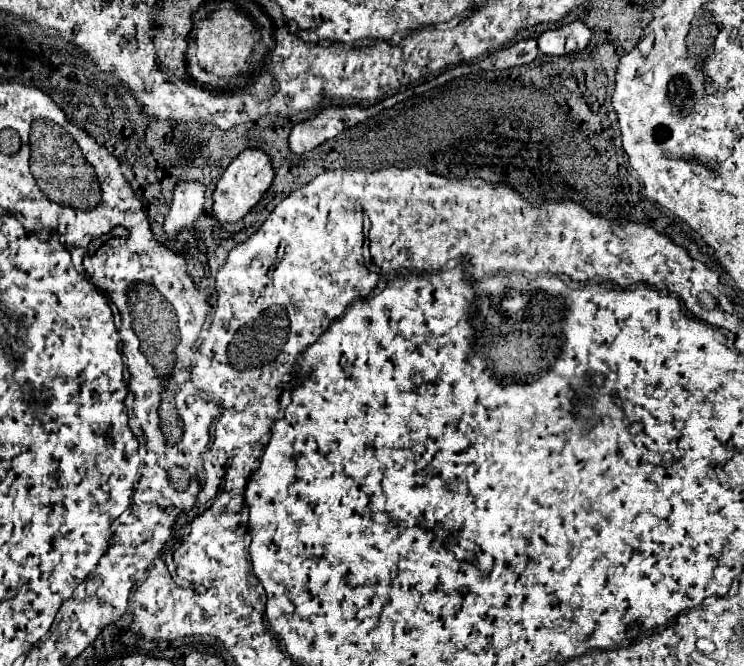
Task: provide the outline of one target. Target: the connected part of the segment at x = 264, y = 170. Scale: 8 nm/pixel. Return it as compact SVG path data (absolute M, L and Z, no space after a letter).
M257 147L241 151L241 153L231 161L231 165L225 169L225 173L221 175L221 179L219 179L219 183L217 183L215 191L213 191L213 199L215 199L215 203L213 203L213 213L215 213L215 217L217 217L221 223L243 219L243 217L249 213L249 209L251 209L251 207L263 197L263 193L269 189L273 177L275 177L275 173L273 173L273 165L271 165L271 157L269 157L265 151L261 151L261 149L257 149Z

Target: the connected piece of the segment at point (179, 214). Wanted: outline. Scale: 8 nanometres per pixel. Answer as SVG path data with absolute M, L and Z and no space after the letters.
M177 181L173 203L165 217L165 233L177 235L183 227L191 225L201 213L205 203L205 185L199 181Z

